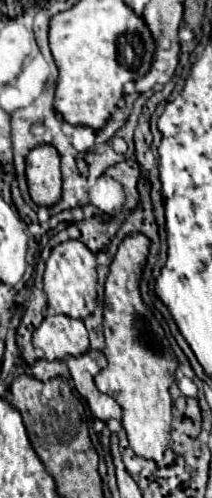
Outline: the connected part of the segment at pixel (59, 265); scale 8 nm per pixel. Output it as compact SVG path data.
M68 239L66 243L56 245L44 271L44 291L50 309L72 319L86 319L96 307L96 267L96 255L78 239Z

